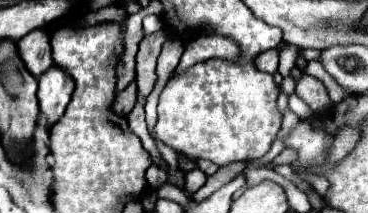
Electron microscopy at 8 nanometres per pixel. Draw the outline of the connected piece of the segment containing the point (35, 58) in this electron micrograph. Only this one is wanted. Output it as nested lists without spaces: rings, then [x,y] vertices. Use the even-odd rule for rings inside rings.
[[[35,29],[35,31],[27,33],[23,39],[19,39],[17,51],[19,51],[19,57],[23,59],[27,71],[33,73],[33,77],[43,75],[53,65],[49,35],[43,29]]]

